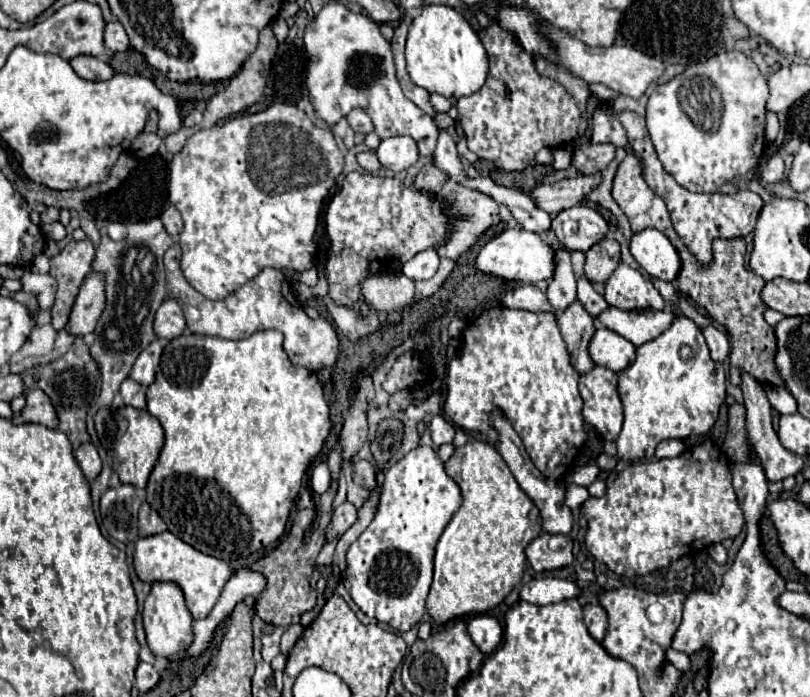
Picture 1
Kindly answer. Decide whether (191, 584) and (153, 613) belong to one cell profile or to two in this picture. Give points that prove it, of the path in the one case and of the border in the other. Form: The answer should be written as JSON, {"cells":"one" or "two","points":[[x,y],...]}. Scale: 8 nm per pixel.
{"cells":"two","points":[[151,584],[156,581],[173,581],[176,585],[179,585],[184,592],[188,611],[192,614],[193,619]]}

